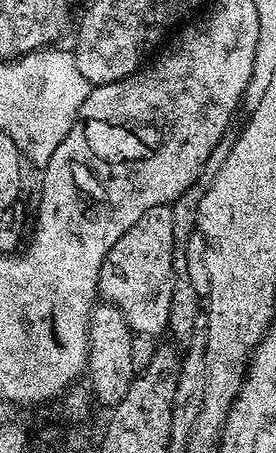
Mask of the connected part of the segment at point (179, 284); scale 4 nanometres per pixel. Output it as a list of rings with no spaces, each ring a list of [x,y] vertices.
[[[224,136],[218,143],[218,147],[214,147],[214,151],[210,151],[210,159],[206,159],[204,164],[204,173],[198,175],[195,183],[186,187],[186,191],[182,191],[182,195],[177,201],[171,204],[172,214],[174,215],[174,247],[172,248],[170,319],[168,320],[167,332],[169,334],[173,333],[181,343],[189,340],[191,333],[194,331],[194,323],[202,315],[202,298],[198,295],[198,291],[194,291],[194,287],[190,283],[190,274],[186,271],[186,243],[197,232],[198,203],[202,203],[202,195],[206,195],[210,183],[214,183],[214,175],[220,170],[222,163],[226,163],[226,155],[230,155],[232,143],[233,138],[231,136]]]

